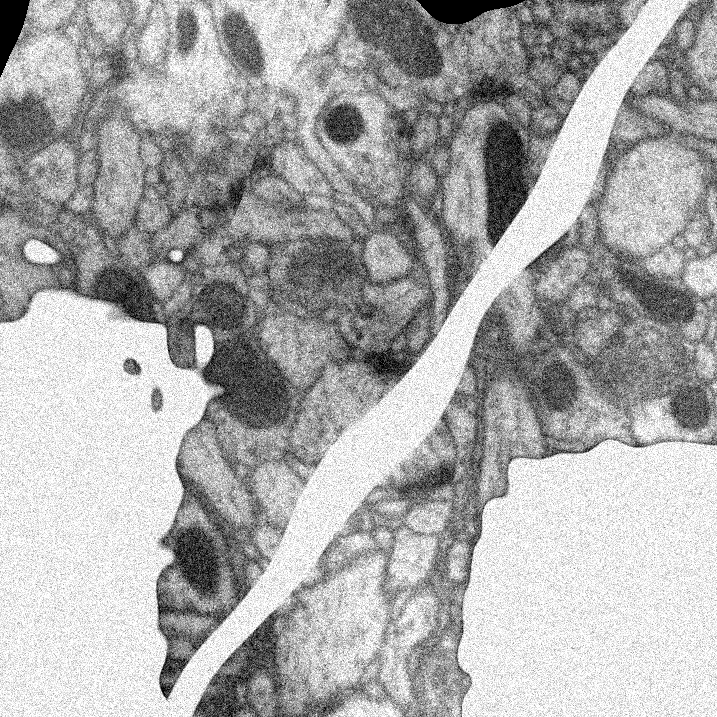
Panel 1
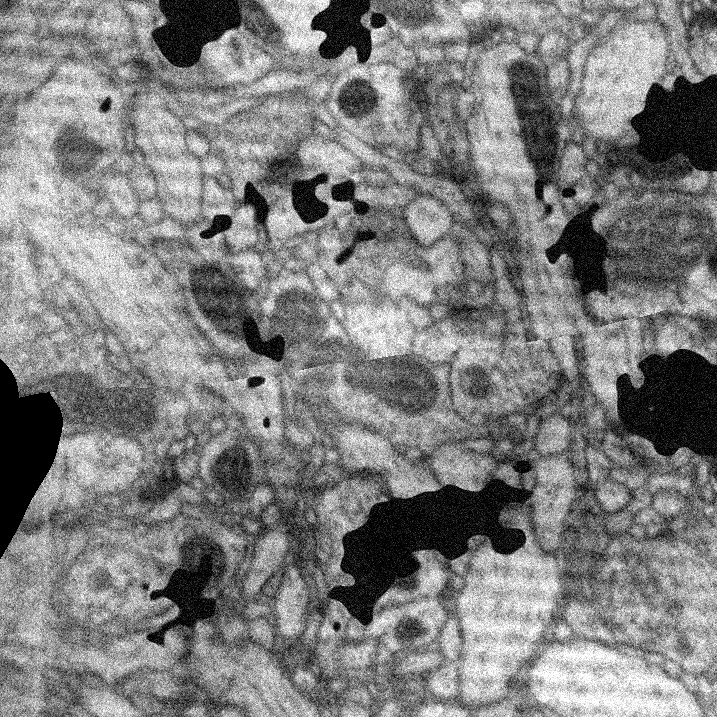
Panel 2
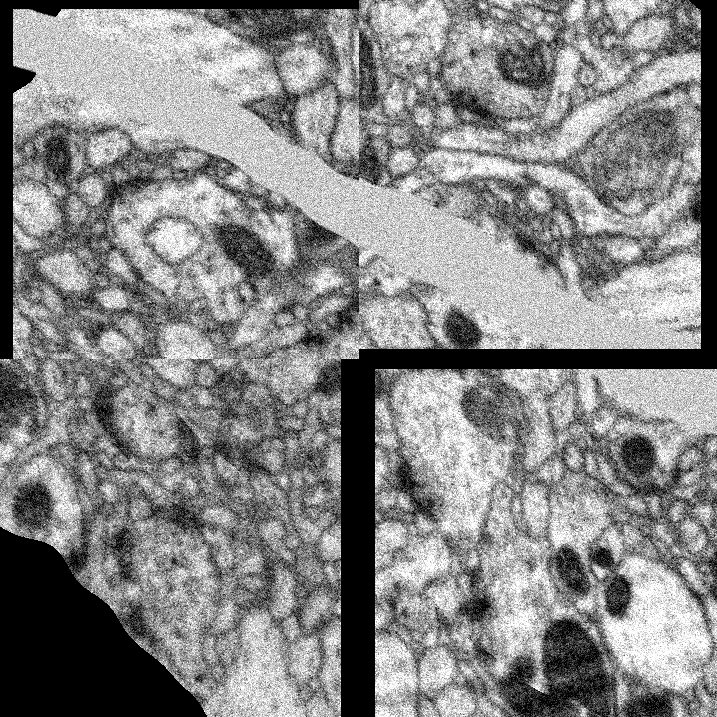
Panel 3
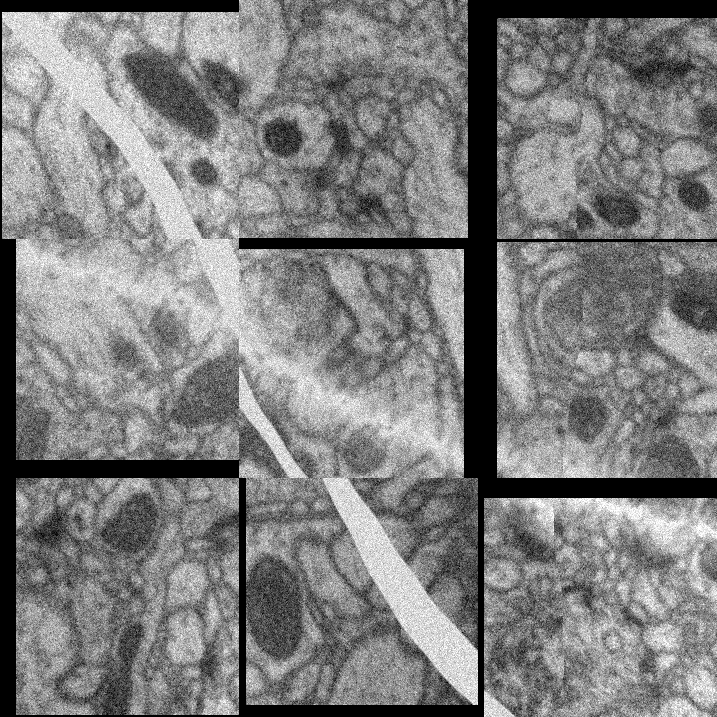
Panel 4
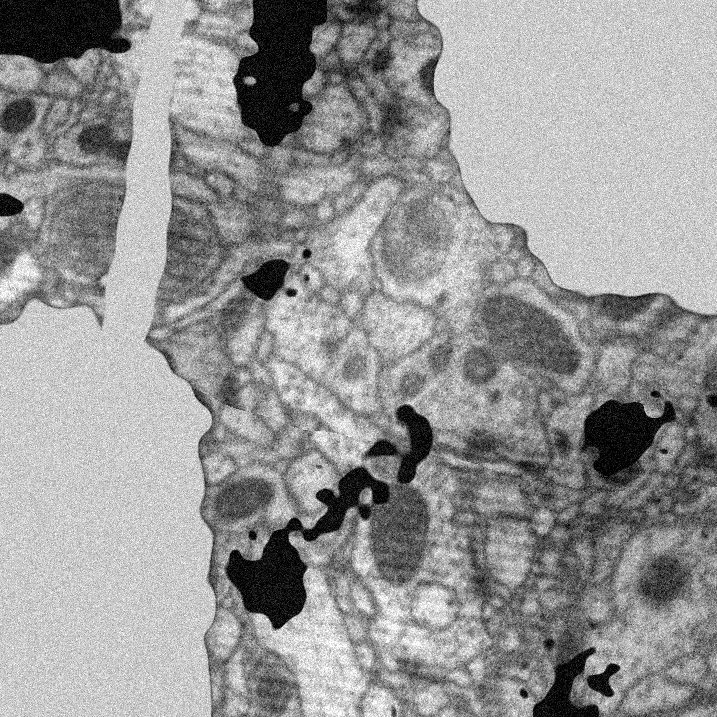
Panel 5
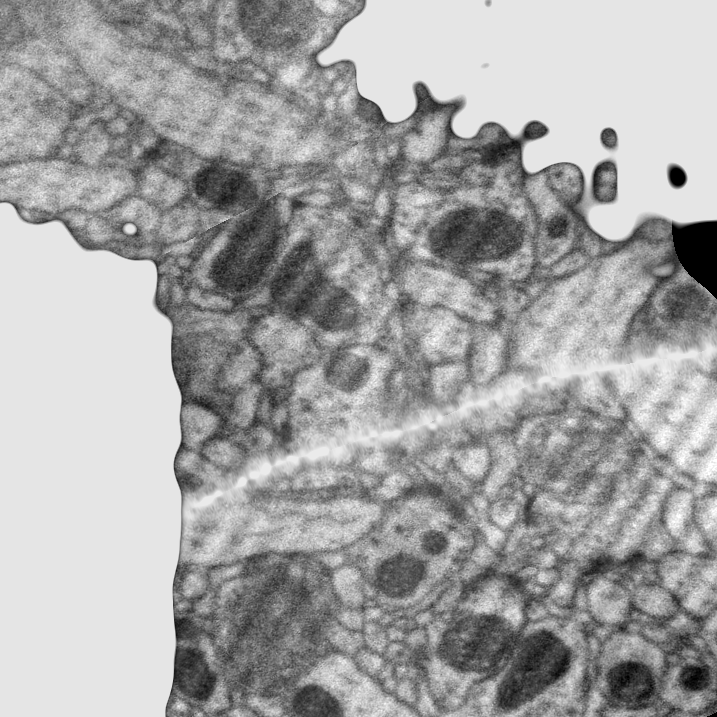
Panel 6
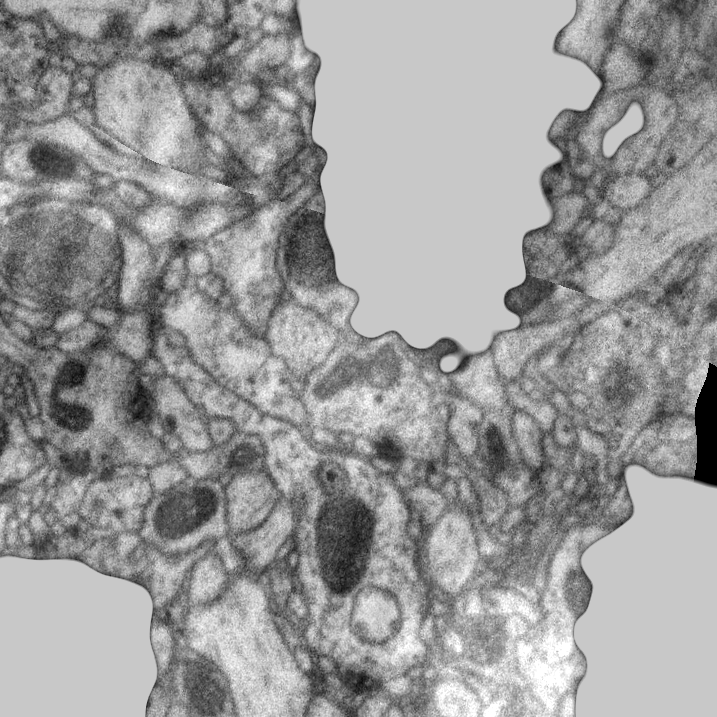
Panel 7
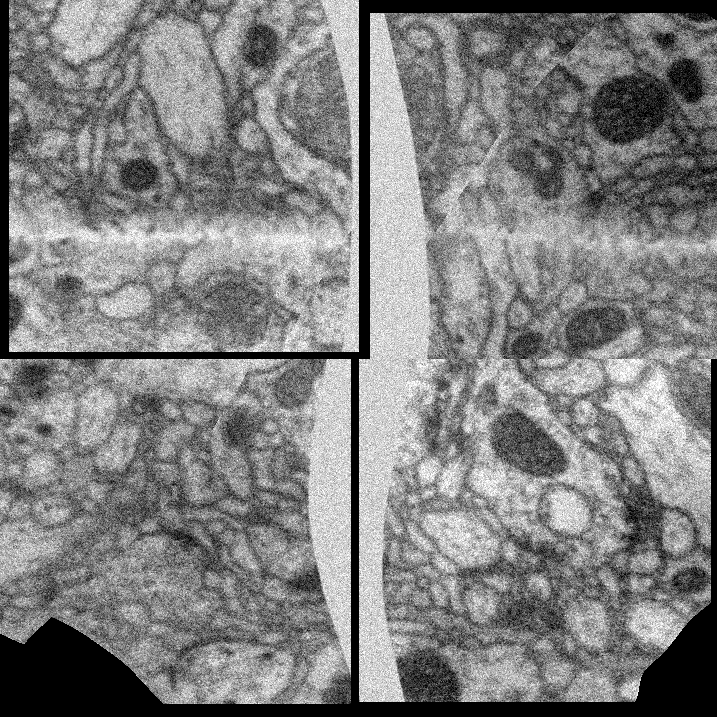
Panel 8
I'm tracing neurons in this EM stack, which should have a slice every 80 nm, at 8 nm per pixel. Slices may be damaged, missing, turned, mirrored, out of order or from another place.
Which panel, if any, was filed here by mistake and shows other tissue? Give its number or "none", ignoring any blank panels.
none

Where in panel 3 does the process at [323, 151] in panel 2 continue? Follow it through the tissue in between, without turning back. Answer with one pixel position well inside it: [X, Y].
[536, 500]

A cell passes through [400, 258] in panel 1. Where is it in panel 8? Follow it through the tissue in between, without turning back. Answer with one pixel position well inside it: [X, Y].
[297, 271]

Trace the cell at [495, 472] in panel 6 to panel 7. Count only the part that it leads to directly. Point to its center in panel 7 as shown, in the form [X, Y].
[175, 521]

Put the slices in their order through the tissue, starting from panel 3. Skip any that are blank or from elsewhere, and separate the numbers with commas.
3, 8, 7, 5, 4, 6, 2, 1

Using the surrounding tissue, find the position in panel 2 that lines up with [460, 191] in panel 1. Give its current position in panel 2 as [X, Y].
[484, 128]

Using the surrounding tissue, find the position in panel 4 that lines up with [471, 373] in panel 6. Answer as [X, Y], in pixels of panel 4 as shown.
[421, 546]

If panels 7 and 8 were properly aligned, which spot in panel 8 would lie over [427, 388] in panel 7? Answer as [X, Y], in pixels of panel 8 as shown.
[276, 441]

